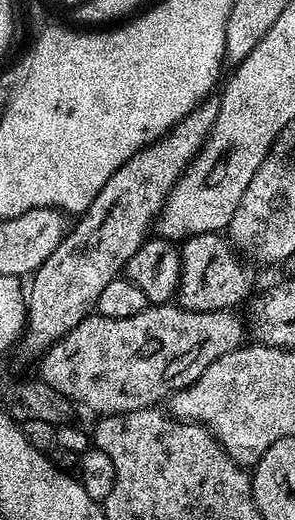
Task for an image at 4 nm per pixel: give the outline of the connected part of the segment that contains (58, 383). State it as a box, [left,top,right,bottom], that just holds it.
[42,304,245,416]

